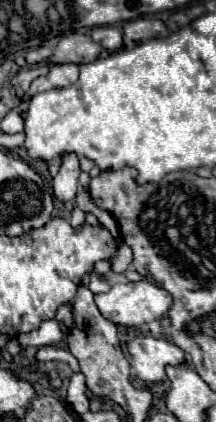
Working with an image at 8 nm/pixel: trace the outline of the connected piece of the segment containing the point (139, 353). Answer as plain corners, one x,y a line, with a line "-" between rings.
137,334
127,342
131,354
131,370
147,384
159,384
165,378
167,364
181,364
185,352
165,338
153,338
151,334

